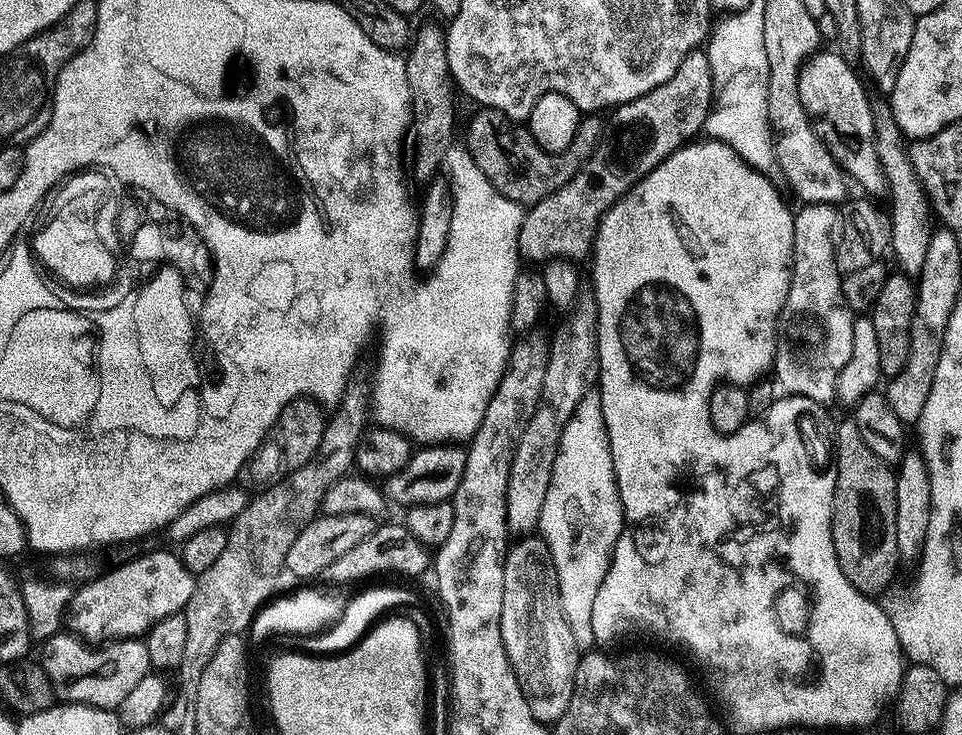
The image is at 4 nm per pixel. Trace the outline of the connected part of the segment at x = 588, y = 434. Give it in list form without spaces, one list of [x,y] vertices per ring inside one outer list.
[[[592,396],[592,400],[584,400],[584,420],[572,420],[572,428],[565,428],[565,430],[568,436],[564,436],[564,448],[554,448],[555,452],[564,452],[564,456],[560,456],[560,460],[550,460],[556,468],[556,480],[547,480],[546,487],[550,489],[552,496],[564,496],[564,500],[568,500],[568,504],[564,504],[564,508],[568,508],[568,556],[556,556],[552,560],[560,560],[560,569],[556,571],[556,582],[564,580],[564,587],[558,590],[558,603],[561,610],[568,608],[564,621],[567,623],[572,620],[572,625],[568,627],[571,639],[577,640],[582,646],[581,649],[588,650],[594,644],[590,622],[590,614],[594,614],[594,594],[598,594],[602,586],[604,575],[608,573],[612,552],[626,525],[616,485],[606,422],[600,409],[600,396]]]

